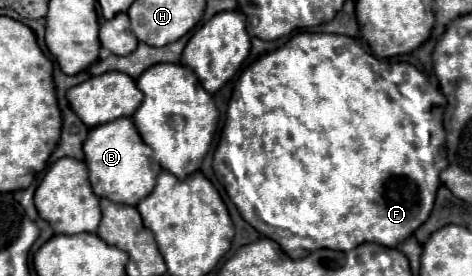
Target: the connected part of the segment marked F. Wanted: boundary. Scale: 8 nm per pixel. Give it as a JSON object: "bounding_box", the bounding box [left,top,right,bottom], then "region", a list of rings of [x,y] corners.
{"bounding_box":[213,33,448,259],"region":[[[298,33],[288,43],[284,43],[274,53],[268,53],[254,61],[238,77],[228,113],[226,125],[213,158],[216,179],[226,189],[230,201],[238,207],[244,221],[248,221],[258,233],[274,239],[292,259],[304,257],[304,253],[318,249],[350,251],[362,243],[378,243],[384,247],[398,247],[406,241],[430,215],[436,191],[440,187],[440,171],[448,165],[446,159],[446,133],[442,125],[446,99],[438,87],[430,83],[428,77],[406,62],[379,60],[366,53],[357,39],[346,35],[330,33]]]}

